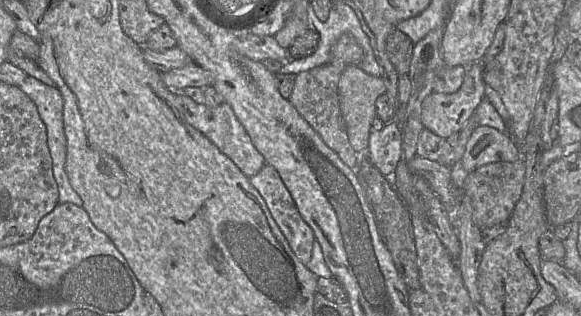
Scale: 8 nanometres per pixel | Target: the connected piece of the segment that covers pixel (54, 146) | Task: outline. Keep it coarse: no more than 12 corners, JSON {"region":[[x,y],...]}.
{"region":[[28,76],[18,86],[46,126],[59,204],[82,207],[65,171],[63,97]]}

